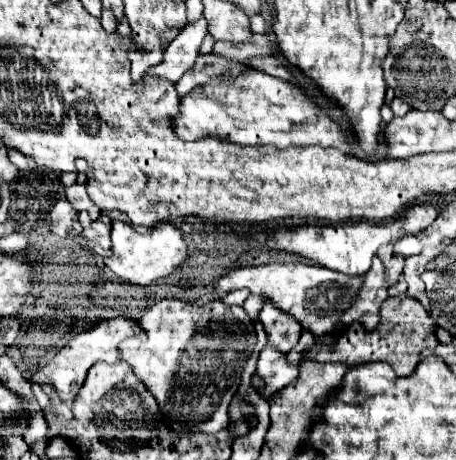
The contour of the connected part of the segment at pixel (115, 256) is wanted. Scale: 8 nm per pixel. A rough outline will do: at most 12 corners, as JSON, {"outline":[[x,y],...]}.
{"outline":[[112,223],[104,265],[124,283],[152,285],[184,259],[172,223],[150,233]]}

